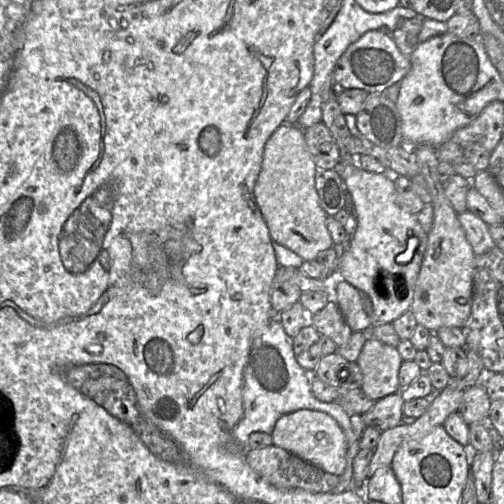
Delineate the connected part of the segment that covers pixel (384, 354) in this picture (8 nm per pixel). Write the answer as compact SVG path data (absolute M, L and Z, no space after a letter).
M368 337L355 362L363 374L361 390L373 401L400 392L399 370L403 359L397 347Z

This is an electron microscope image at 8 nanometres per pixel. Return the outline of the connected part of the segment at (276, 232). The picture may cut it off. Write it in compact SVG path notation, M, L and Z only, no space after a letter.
M282 123L265 144L261 170L254 186L255 201L267 224L272 241L292 250L306 261L315 260L321 251L334 245L326 226L328 214L320 206L315 188L316 169L300 126Z

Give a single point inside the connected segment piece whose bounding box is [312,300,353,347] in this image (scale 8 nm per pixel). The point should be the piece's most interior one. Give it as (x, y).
(329, 321)

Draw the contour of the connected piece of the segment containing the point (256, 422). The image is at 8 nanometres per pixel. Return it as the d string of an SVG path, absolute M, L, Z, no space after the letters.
M275 316L266 330L257 336L250 347L247 363L243 370L243 409L244 413L234 428L233 435L242 448L247 451L248 437L253 432L264 432L271 435L276 421L283 415L309 409L325 412L333 417L342 428L347 440L347 464L344 472L338 476L339 483L334 492L355 489L352 473L353 459L358 453L360 437L353 432L350 416L337 401L322 402L311 391L311 374L307 373L296 361L293 351L293 338L286 334Z

